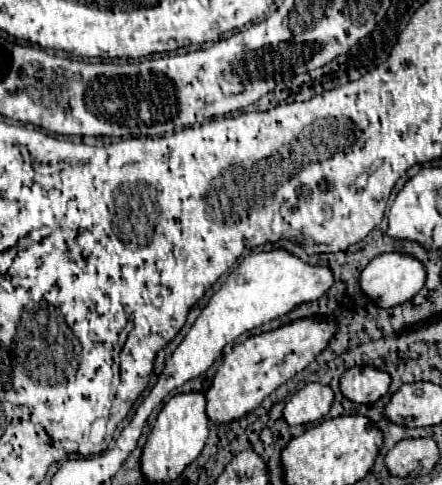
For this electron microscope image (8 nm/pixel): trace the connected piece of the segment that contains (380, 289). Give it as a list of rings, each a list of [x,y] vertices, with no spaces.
[[[389,252],[389,254],[379,254],[375,256],[367,268],[361,272],[359,284],[361,290],[381,308],[393,308],[397,304],[403,304],[411,300],[425,284],[425,266],[411,254],[399,254],[399,252]]]

